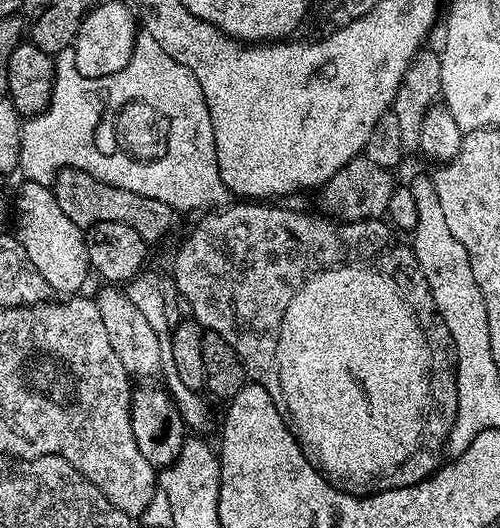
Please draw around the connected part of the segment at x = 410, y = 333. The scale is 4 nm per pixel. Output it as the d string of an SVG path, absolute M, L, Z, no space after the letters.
M269 202L233 203L206 211L200 217L202 220L194 226L193 233L182 242L173 260L171 277L177 284L180 299L187 305L188 311L189 308L193 311L190 312L192 319L204 331L219 334L219 338L226 340L231 350L239 354L246 377L271 394L283 422L300 442L306 456L333 487L354 494L372 494L406 488L432 476L443 463L441 448L443 452L448 445L449 432L457 417L457 352L453 349L447 322L443 322L437 314L427 278L423 278L423 270L412 247L406 241L404 244L397 240L398 233L381 218L342 222L321 214L308 216L293 208L272 208Z

